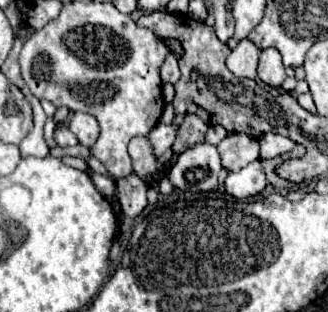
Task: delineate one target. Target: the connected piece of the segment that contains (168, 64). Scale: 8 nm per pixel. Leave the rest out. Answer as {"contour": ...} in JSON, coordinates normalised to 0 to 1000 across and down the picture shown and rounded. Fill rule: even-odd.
{"contour":[[[515,170],[491,208],[491,260],[497,266],[540,266],[552,247],[546,215],[540,215],[540,183],[527,170]]]}

